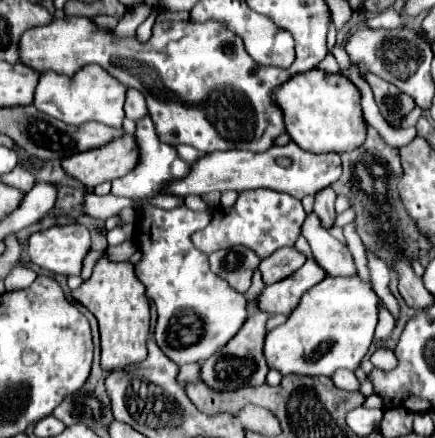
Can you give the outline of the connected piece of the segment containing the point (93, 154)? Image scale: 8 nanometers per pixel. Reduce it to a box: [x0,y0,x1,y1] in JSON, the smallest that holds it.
[62,134,140,186]

